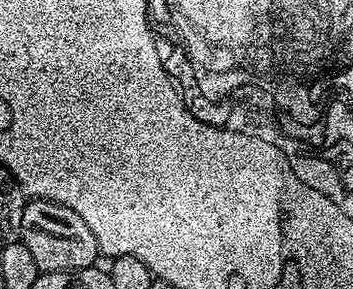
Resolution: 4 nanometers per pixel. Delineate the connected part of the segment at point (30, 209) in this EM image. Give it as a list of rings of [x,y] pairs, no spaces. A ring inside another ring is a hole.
[[[34,198],[28,201],[22,212],[20,237],[26,248],[30,248],[30,253],[41,272],[81,270],[87,266],[97,265],[101,257],[98,240],[94,240],[94,232],[86,228],[86,220],[82,220],[78,212],[70,212],[70,208],[54,204],[50,200]]]

